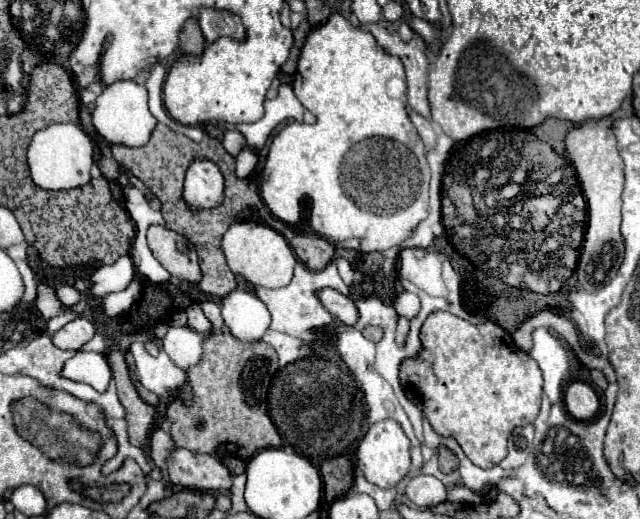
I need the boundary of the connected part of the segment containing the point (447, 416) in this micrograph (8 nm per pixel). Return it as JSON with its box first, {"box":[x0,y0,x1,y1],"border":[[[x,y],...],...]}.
{"box":[399,312,543,468],"border":[[[433,312],[433,314],[425,320],[425,324],[423,324],[423,328],[421,328],[421,342],[423,342],[423,350],[419,352],[419,356],[417,356],[415,360],[405,360],[405,362],[401,364],[401,374],[399,374],[399,378],[401,378],[401,384],[403,384],[403,388],[405,388],[405,394],[409,396],[411,402],[415,402],[415,404],[423,410],[425,418],[431,422],[431,426],[433,426],[433,430],[435,430],[437,434],[441,434],[441,436],[451,436],[451,438],[455,438],[455,440],[459,442],[459,446],[463,448],[463,452],[469,456],[469,460],[471,460],[475,466],[479,466],[479,468],[493,468],[495,464],[499,464],[499,462],[507,456],[507,440],[509,440],[511,432],[513,432],[517,426],[527,426],[527,424],[531,424],[531,422],[535,420],[535,416],[539,414],[541,394],[543,394],[543,378],[541,378],[541,370],[539,370],[537,362],[535,362],[527,352],[521,352],[521,350],[514,345],[510,334],[503,332],[503,328],[499,328],[497,324],[493,324],[493,322],[483,322],[483,324],[473,326],[473,324],[469,324],[467,320],[461,320],[461,318],[457,318],[457,316],[449,314],[449,312]]]}

